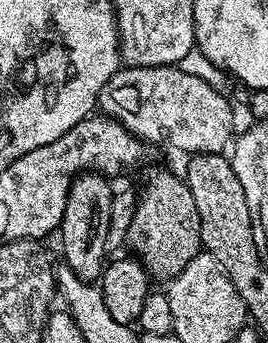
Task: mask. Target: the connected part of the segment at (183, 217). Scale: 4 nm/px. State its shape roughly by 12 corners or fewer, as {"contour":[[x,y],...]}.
{"contour":[[153,171],[127,247],[154,280],[202,254],[195,197]]}

